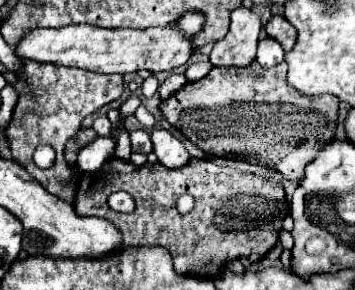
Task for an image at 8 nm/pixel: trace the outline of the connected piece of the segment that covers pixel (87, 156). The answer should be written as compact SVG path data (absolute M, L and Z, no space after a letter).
M112 135L98 137L94 143L80 149L76 165L78 165L80 171L92 173L92 171L98 171L104 165L104 161L110 159L112 155L114 155L114 139L112 139Z

